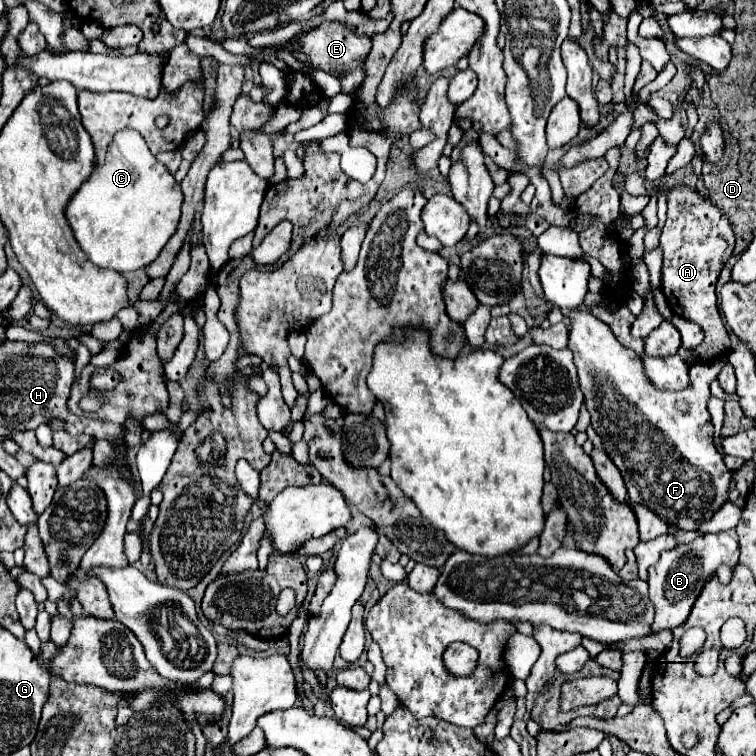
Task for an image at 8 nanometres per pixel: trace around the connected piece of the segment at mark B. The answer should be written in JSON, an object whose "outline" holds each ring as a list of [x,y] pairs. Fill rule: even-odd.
{"outline":[[[733,530],[719,532],[719,534],[705,534],[701,538],[695,538],[693,544],[677,544],[673,550],[667,550],[659,556],[659,560],[653,564],[649,572],[649,596],[655,604],[655,622],[653,630],[673,630],[675,626],[683,624],[703,590],[705,582],[717,572],[721,564],[735,566],[739,560],[739,546],[737,536]]]}

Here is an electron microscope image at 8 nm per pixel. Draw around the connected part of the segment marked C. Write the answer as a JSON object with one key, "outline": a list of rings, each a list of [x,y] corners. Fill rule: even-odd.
{"outline":[[[119,130],[107,148],[105,162],[67,202],[65,216],[81,250],[95,266],[129,272],[145,268],[159,256],[177,228],[181,202],[181,186],[149,152],[143,136],[135,130]]]}

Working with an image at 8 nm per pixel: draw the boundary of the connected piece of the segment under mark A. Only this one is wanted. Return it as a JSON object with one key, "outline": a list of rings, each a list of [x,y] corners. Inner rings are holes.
{"outline":[[[679,184],[665,192],[667,196],[667,220],[661,232],[661,248],[663,248],[663,284],[661,290],[669,302],[669,308],[691,322],[697,322],[705,330],[705,340],[695,350],[688,351],[684,347],[678,354],[691,367],[698,362],[709,364],[717,360],[721,354],[731,350],[729,332],[719,316],[715,284],[721,274],[725,262],[733,254],[735,234],[729,218],[707,198],[703,198],[697,190]]]}

